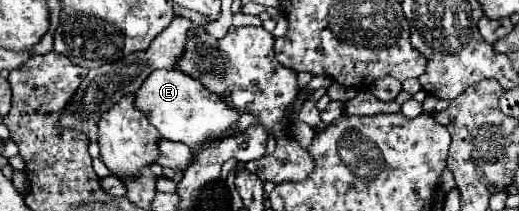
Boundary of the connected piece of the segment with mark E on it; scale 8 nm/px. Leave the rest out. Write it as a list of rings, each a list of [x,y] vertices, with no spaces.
[[[154,70],[138,88],[134,106],[142,110],[158,134],[170,142],[182,142],[190,148],[202,146],[208,136],[224,136],[238,122],[238,112],[228,108],[224,100],[208,92],[198,80],[180,70]]]

